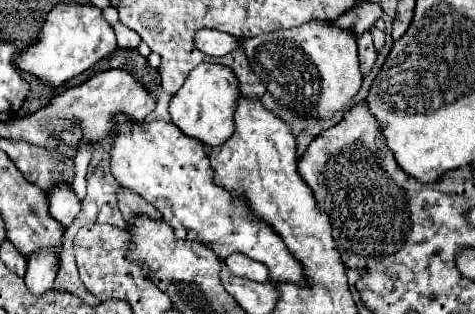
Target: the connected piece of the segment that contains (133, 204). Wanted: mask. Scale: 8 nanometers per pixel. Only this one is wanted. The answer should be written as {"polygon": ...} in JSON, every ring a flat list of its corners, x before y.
{"polygon":[[118,189,116,197,118,197,118,207,128,223,134,213,146,213,148,217,160,219,160,211,154,205,150,205,146,199,142,199,138,193,134,193,132,189]]}

